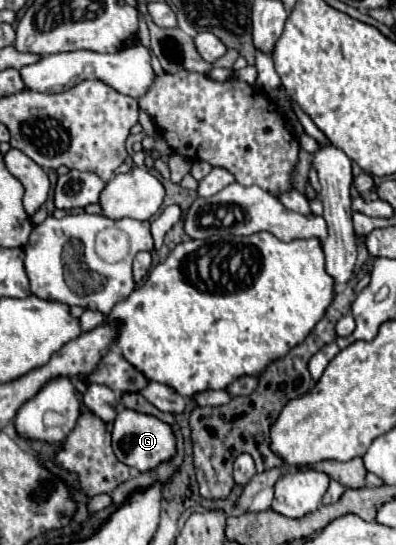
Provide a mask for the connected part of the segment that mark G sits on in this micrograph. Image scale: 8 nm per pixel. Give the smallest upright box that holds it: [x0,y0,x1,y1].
[113,409,177,473]

